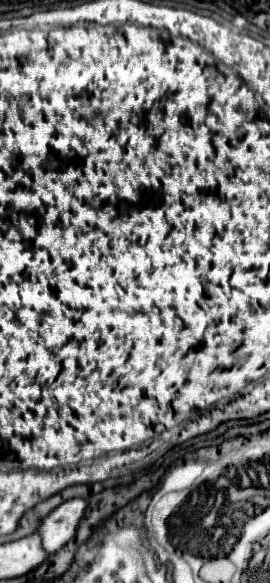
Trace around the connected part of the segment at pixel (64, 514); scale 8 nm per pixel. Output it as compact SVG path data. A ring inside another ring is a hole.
M71 498L63 504L59 504L53 512L49 512L39 528L37 536L41 538L41 546L45 552L55 554L63 544L69 542L69 538L75 534L77 524L83 516L87 502L83 498Z

